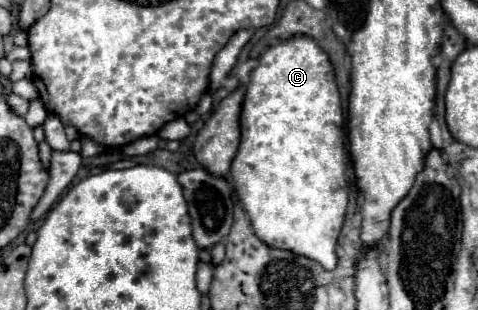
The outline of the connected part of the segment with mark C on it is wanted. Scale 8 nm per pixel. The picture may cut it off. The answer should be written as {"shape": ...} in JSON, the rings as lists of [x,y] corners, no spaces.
{"shape":[[[293,37],[283,43],[277,43],[269,47],[261,57],[259,65],[251,71],[251,79],[247,83],[247,93],[243,101],[243,111],[241,111],[241,145],[239,151],[231,163],[231,177],[233,177],[233,187],[251,219],[251,225],[255,229],[255,235],[263,241],[269,243],[269,247],[281,247],[285,251],[293,251],[295,255],[305,255],[307,259],[313,259],[321,263],[327,271],[335,269],[337,265],[337,237],[341,233],[341,225],[345,219],[347,211],[347,193],[341,193],[341,189],[347,189],[347,179],[345,179],[345,131],[343,131],[343,109],[341,109],[341,97],[337,91],[335,83],[335,73],[331,67],[331,61],[327,53],[311,39],[311,37]]]}

